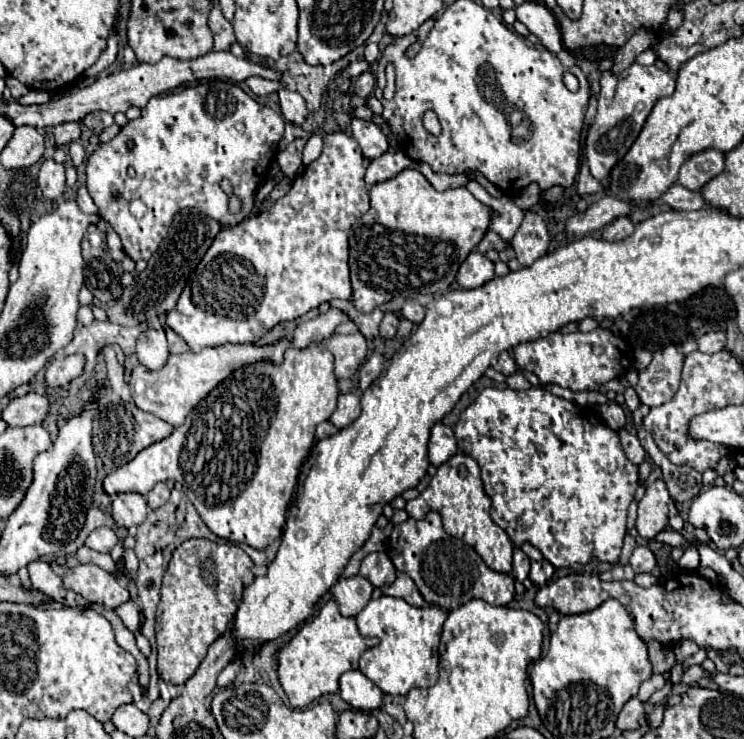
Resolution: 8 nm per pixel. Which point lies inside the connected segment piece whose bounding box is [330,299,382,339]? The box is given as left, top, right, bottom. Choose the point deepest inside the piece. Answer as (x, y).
(368, 323)

